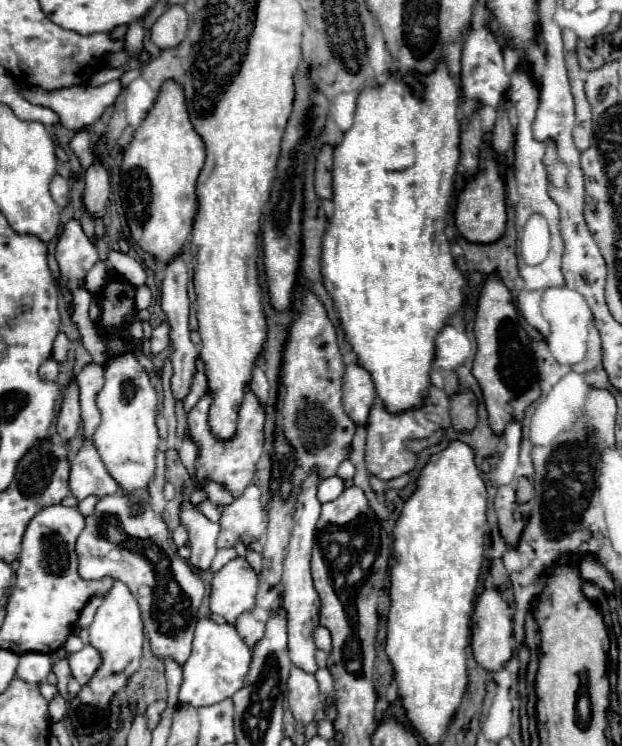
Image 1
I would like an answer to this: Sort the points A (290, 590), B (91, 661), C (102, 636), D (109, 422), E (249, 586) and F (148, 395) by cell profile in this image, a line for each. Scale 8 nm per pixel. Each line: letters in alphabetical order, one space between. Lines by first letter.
A
B
C
D F
E

